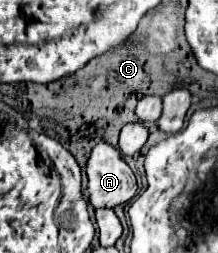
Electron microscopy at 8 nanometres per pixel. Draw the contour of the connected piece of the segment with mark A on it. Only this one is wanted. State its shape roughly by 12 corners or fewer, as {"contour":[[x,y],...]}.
{"contour":[[94,146],[88,200],[116,208],[136,194],[136,178],[120,152]]}

